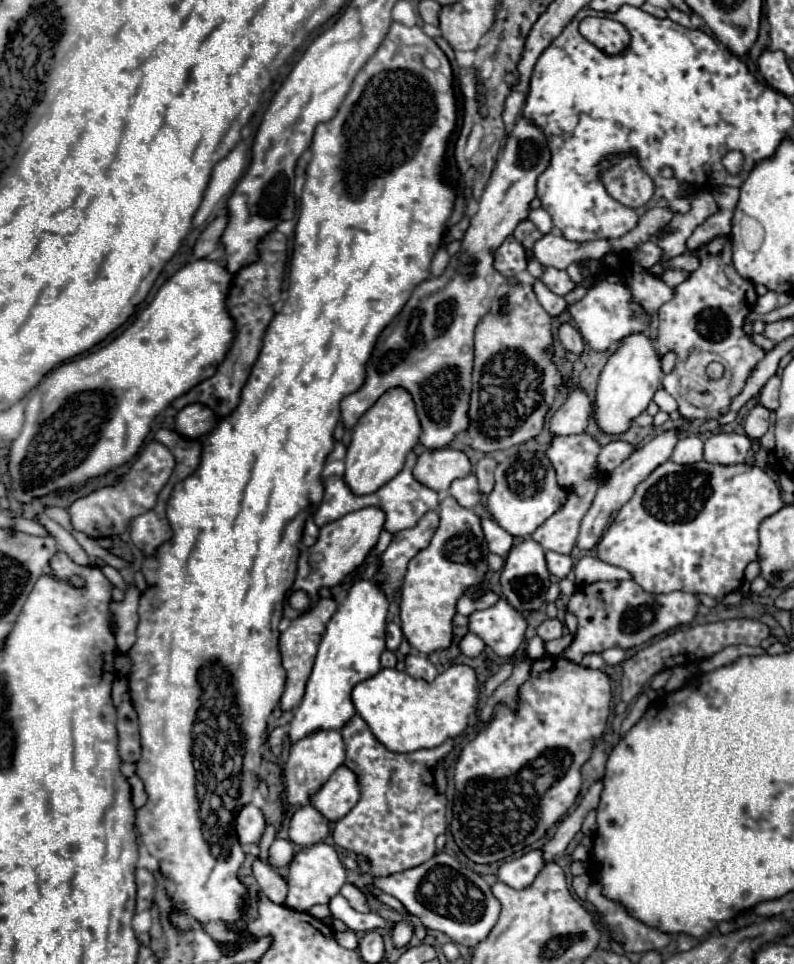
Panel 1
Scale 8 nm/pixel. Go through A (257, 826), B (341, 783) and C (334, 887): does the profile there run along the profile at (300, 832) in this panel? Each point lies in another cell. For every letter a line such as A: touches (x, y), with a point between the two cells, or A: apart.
A: apart
B: touches (321, 813)
C: touches (311, 845)

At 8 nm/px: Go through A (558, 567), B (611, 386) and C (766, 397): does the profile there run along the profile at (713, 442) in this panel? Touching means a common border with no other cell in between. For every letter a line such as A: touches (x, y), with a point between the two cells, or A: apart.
A: apart
B: apart
C: apart

